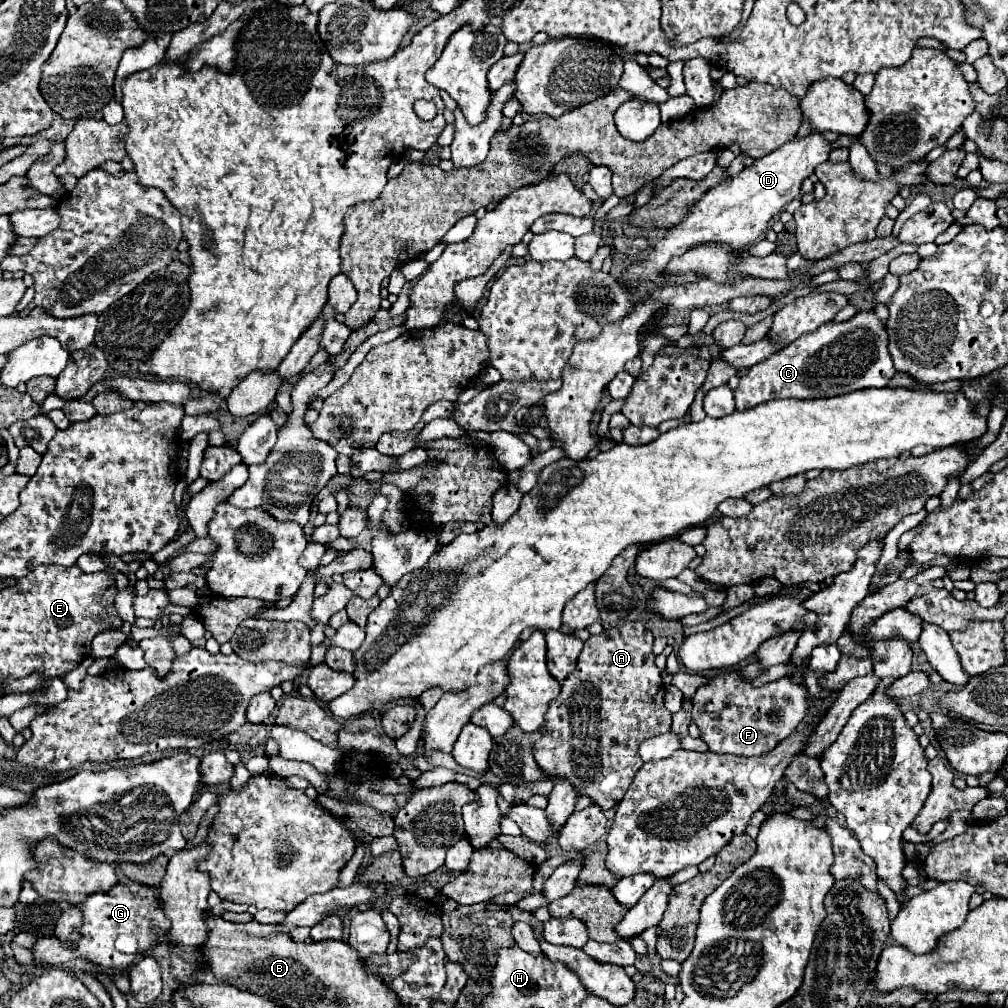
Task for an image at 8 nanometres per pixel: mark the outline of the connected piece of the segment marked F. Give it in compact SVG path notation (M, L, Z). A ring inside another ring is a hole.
M728 670L710 678L708 684L700 686L692 702L692 718L700 728L700 738L712 752L762 756L796 730L796 726L808 712L810 696L808 688L794 682L790 676L756 688L736 670Z

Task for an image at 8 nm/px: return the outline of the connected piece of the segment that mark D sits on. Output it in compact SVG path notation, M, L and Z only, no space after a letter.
M812 132L802 140L790 140L786 146L780 146L776 152L770 152L768 156L756 160L752 166L744 168L738 176L728 178L720 186L708 190L702 200L698 200L692 208L692 212L670 230L668 236L664 236L660 242L654 244L654 250L642 258L638 264L634 264L622 280L646 280L654 284L686 284L692 280L698 280L696 274L682 274L682 276L662 276L664 266L670 262L672 256L684 254L688 248L700 244L700 242L726 242L734 250L744 250L746 246L754 244L760 234L766 230L772 216L782 212L782 208L800 196L800 184L804 178L814 174L814 168L828 160L830 154L830 142L822 138L822 134Z

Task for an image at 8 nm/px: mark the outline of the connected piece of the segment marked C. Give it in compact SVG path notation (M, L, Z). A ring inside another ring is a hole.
M872 310L858 312L846 322L828 322L818 330L808 332L792 346L786 346L764 362L748 368L740 376L740 384L734 390L734 400L738 410L748 410L776 398L832 398L872 386L888 386L894 372L884 326Z

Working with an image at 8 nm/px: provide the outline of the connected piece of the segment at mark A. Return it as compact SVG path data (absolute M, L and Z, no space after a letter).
M634 620L634 622L626 622L624 626L620 628L606 628L602 634L598 636L590 636L586 642L584 642L584 648L578 656L578 664L576 664L576 670L562 682L562 692L560 696L552 702L550 710L548 710L548 722L546 722L546 728L544 728L544 738L538 740L534 744L534 758L538 762L538 766L548 772L550 776L556 776L556 778L572 778L572 782L576 782L576 786L582 788L582 794L594 798L596 804L602 806L602 810L608 810L612 806L616 806L622 796L626 794L626 790L630 788L636 772L642 768L642 758L638 756L638 746L648 740L648 738L654 738L654 736L660 736L664 732L670 730L670 724L672 724L672 714L666 710L664 706L664 682L662 682L662 676L660 676L660 670L656 666L656 654L652 652L652 642L654 642L654 636L648 628L644 628L642 622Z

